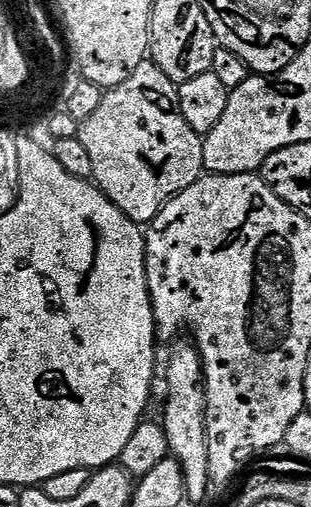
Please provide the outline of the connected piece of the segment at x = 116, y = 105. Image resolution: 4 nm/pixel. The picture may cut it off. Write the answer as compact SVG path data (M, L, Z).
M145 62L121 82L121 86L104 91L101 106L78 125L77 135L93 162L93 180L98 188L134 224L150 225L157 214L181 190L193 186L204 175L203 137L185 122L179 109L179 89L153 63Z

